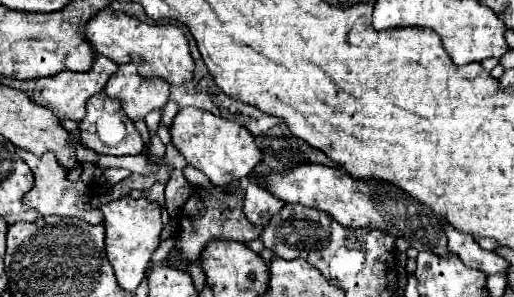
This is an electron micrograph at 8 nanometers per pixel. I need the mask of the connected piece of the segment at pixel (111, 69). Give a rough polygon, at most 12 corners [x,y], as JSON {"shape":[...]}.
{"shape":[[96,54],[90,72],[36,80],[32,100],[80,122],[118,64]]}

